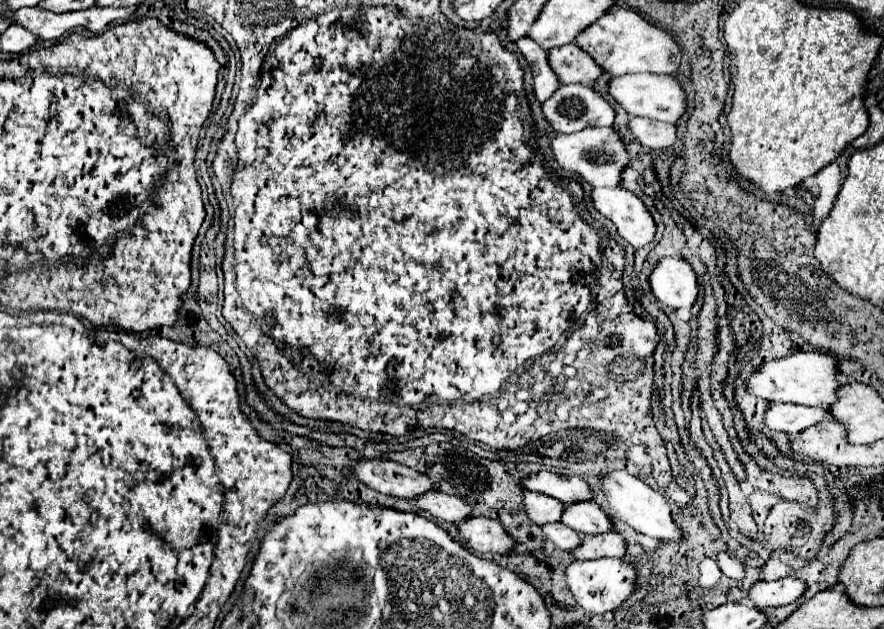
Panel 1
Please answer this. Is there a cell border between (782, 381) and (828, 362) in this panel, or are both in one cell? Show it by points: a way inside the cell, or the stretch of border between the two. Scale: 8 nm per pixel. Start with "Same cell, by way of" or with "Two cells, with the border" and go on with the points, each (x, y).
Same cell, by way of (805, 375)

